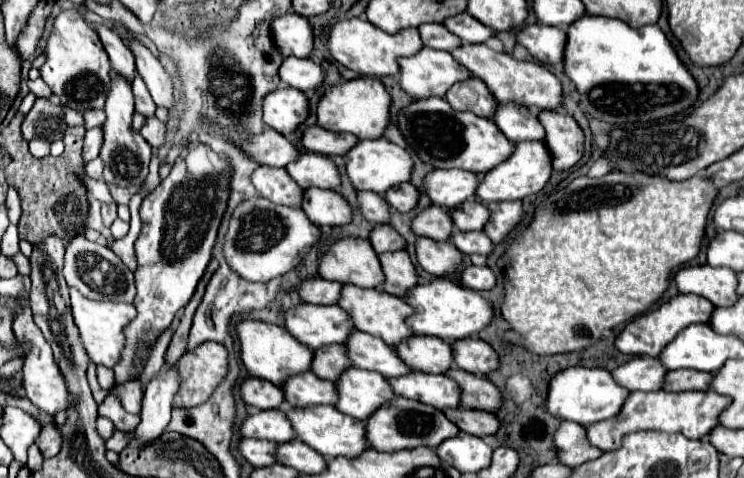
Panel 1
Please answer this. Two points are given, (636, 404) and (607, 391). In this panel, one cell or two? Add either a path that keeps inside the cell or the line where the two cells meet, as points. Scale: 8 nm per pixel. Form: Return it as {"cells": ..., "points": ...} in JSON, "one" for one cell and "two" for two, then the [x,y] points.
{"cells":"two","points":[[586,427],[617,416],[622,411],[631,393]]}

